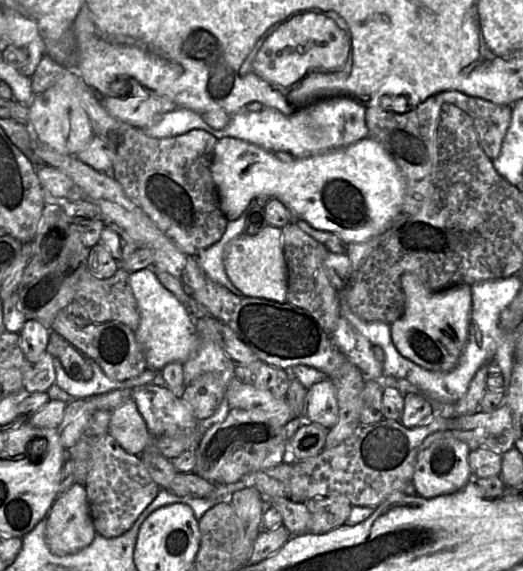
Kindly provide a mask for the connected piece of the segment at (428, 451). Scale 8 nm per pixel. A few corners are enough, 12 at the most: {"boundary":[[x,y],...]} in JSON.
{"boundary":[[449,431],[429,436],[411,483],[434,498],[471,479],[468,444]]}

